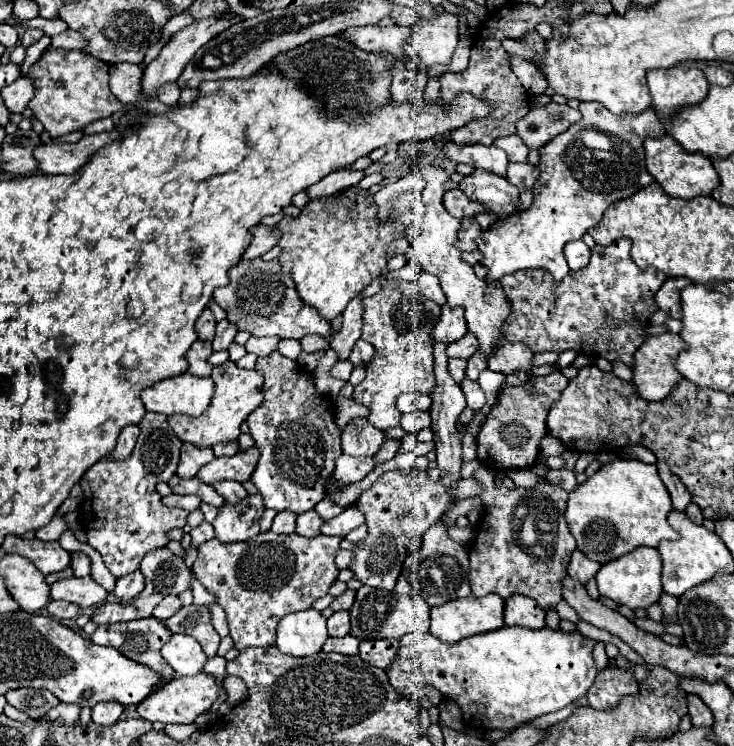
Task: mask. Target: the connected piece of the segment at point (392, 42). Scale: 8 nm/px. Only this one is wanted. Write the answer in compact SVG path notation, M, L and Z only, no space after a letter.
M368 26L368 28L352 28L352 30L344 30L344 34L340 34L340 38L352 42L354 46L360 46L360 50L366 52L390 52L392 56L402 56L402 50L406 46L406 38L408 38L410 30L408 26L388 26L388 28L380 28L380 26Z

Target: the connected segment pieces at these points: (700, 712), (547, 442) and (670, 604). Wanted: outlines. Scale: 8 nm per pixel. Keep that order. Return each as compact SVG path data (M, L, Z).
M688 694L686 700L688 700L688 714L692 718L692 724L710 728L714 724L714 718L712 718L712 712L708 710L708 706L704 706L704 702L700 700L700 696Z
M544 436L540 442L540 456L560 456L564 452L564 444L554 436Z
M662 594L662 596L660 596L660 600L658 600L658 604L662 606L662 610L664 610L664 616L666 616L666 618L676 620L676 606L678 606L678 598L674 598L674 596L670 596L670 594Z

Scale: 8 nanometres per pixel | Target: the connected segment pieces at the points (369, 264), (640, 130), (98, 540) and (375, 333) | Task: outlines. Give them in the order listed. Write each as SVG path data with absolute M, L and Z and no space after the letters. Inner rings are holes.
M352 186L338 194L332 194L326 198L316 198L302 208L302 214L298 218L284 216L276 224L276 228L282 232L282 238L278 242L278 246L282 248L282 254L278 258L280 264L284 266L284 270L292 272L300 298L308 306L314 306L318 310L318 314L322 318L326 318L328 322L332 322L340 312L344 312L346 304L352 298L356 298L376 276L380 276L384 272L388 258L392 258L396 254L406 254L406 250L410 246L410 242L406 238L408 228L398 222L398 216L402 214L398 200L400 198L394 198L394 210L388 216L388 220L378 222L378 206L376 206L374 198L366 190Z
M580 102L580 108L582 120L540 148L540 176L532 190L532 206L492 224L478 236L476 244L484 256L482 264L490 268L486 276L490 284L526 268L546 268L554 280L562 280L570 272L564 258L564 246L570 240L580 240L586 230L596 226L610 204L628 198L654 182L644 164L642 144L646 136L666 134L656 112L648 108L640 114L616 116L600 102ZM582 126L594 126L594 146L586 146L582 140L582 130L586 130Z
M148 412L142 422L140 422L140 436L138 442L126 460L112 460L112 458L102 458L94 466L88 468L88 472L82 476L80 486L84 490L84 504L82 504L82 526L88 534L88 544L100 552L104 564L108 570L120 578L126 574L132 574L140 568L140 560L156 550L168 544L168 532L174 528L184 528L186 526L186 510L178 508L168 508L162 506L162 496L156 492L158 482L168 482L176 474L178 458L180 458L180 446L182 442L176 438L176 434L170 430L166 416L164 414L154 414Z
M388 282L382 290L370 298L362 300L362 340L376 348L372 364L366 368L366 378L354 388L354 400L368 406L372 412L368 422L378 430L400 426L402 414L396 408L396 398L404 392L424 392L430 394L436 380L432 372L432 326L440 318L440 306L424 298L416 284L394 284ZM404 312L404 334L402 334L402 314Z

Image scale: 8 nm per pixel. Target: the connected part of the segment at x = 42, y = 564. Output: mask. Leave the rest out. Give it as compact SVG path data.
M6 536L2 548L8 554L20 554L28 558L44 576L62 572L70 566L70 554L58 542L42 542L42 540L24 540L18 536Z

